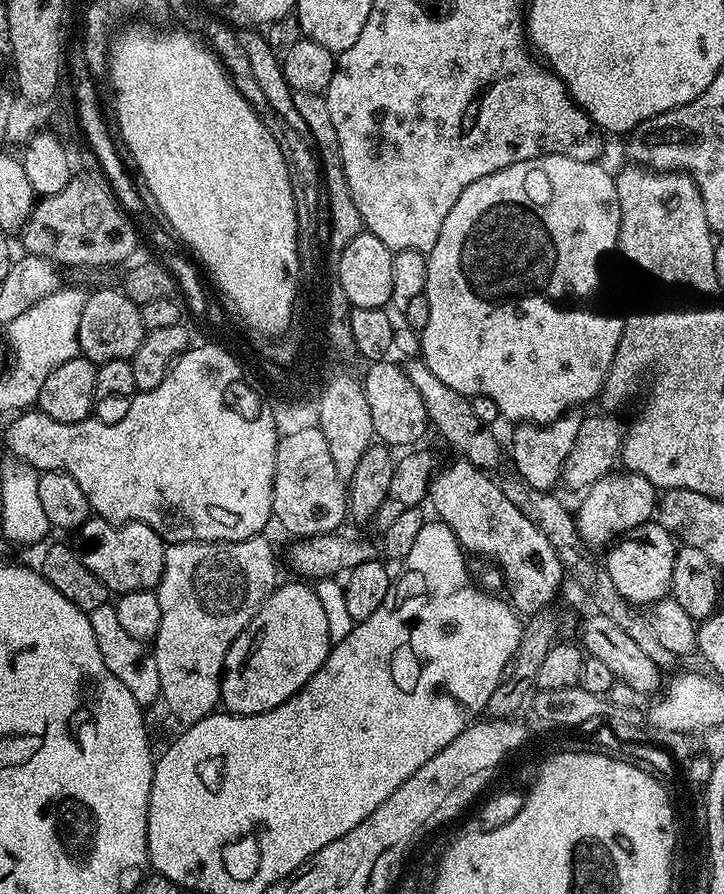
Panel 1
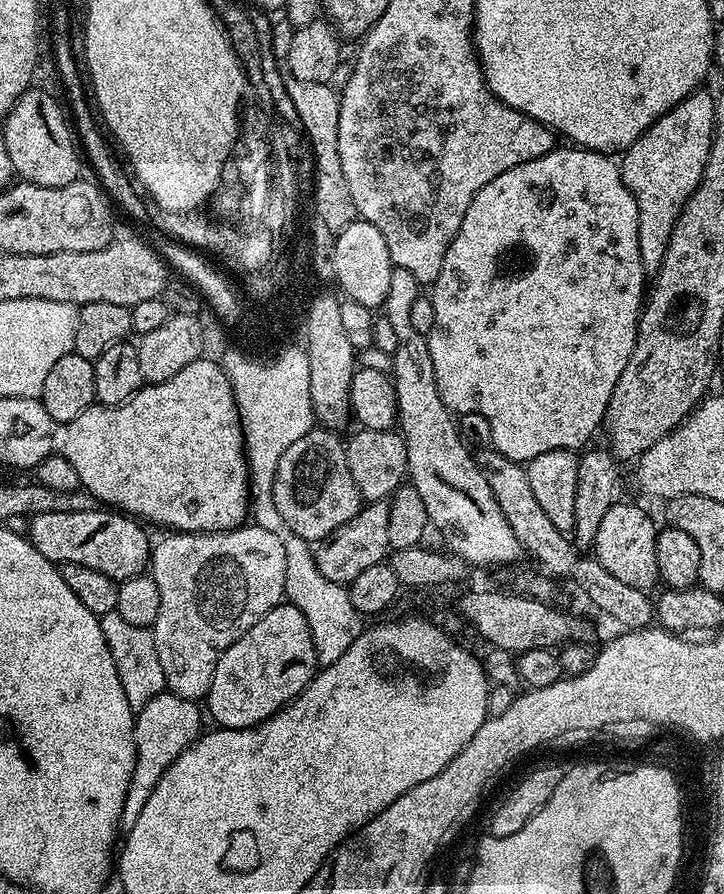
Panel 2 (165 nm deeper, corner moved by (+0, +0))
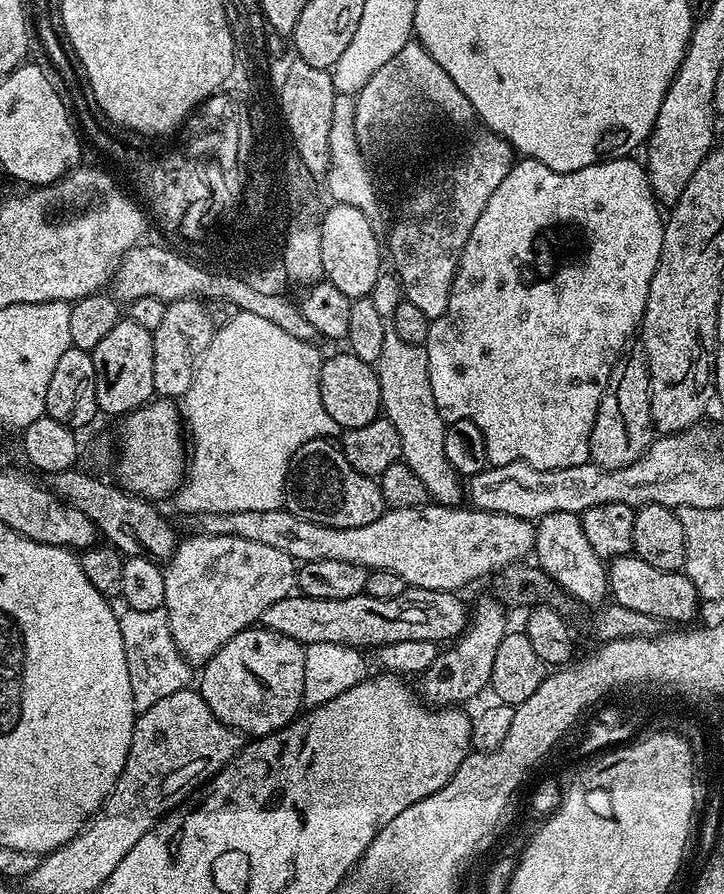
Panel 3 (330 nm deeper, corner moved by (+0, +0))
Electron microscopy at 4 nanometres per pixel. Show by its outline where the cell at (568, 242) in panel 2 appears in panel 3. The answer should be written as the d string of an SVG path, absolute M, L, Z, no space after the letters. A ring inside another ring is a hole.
M636 158L601 160L582 170L555 172L542 162L521 159L513 163L510 174L502 178L498 190L490 194L486 210L478 214L470 238L460 255L460 265L452 283L450 302L446 310L428 325L428 365L430 366L430 390L434 390L434 402L445 422L469 420L482 430L486 442L486 454L491 466L506 466L515 460L526 462L535 468L565 468L587 464L590 460L590 434L594 430L594 418L602 394L608 385L608 376L622 353L629 347L628 339L637 335L650 294L650 278L658 266L662 254L665 221L662 219L652 184L648 181L645 165Z

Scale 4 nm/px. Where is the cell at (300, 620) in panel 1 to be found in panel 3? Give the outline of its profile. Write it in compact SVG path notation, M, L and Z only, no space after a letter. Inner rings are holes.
M263 626L247 628L234 634L234 638L230 638L230 642L226 642L226 646L222 646L222 650L214 653L208 663L203 665L201 672L204 673L198 676L198 691L206 706L210 706L214 718L222 721L227 728L234 728L248 738L269 736L301 715L306 671L304 654L305 645L299 644L294 638L286 638Z

